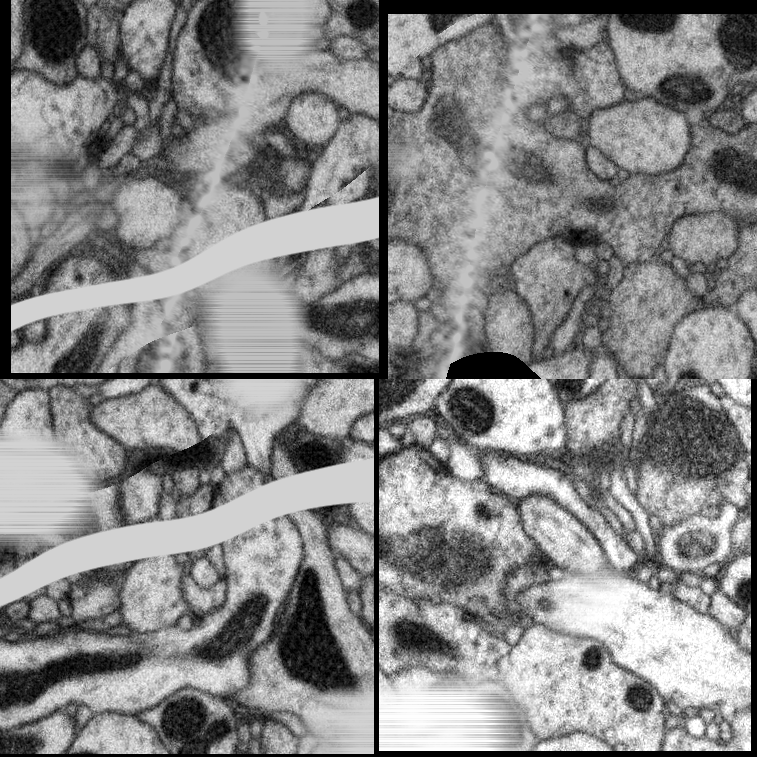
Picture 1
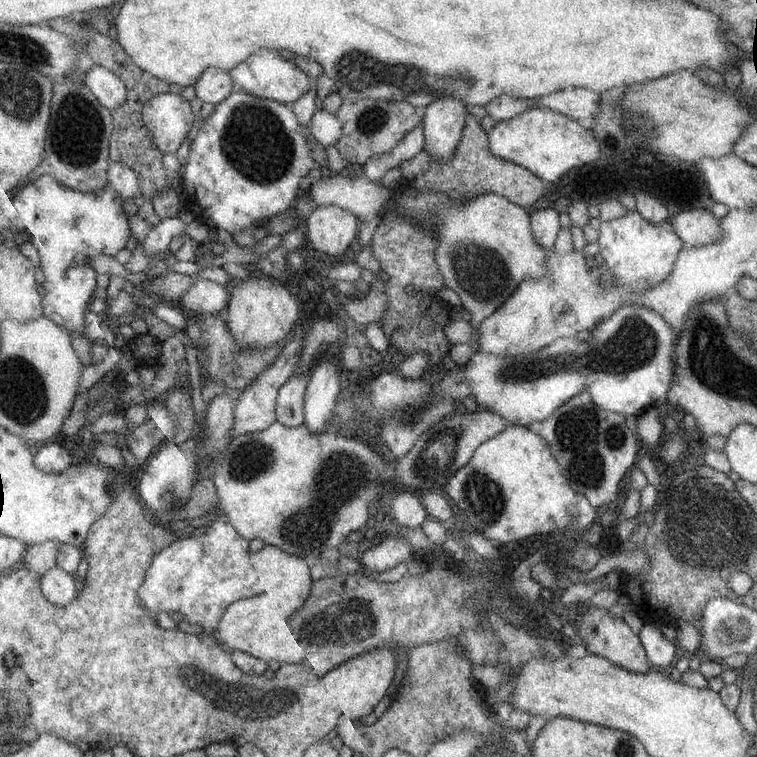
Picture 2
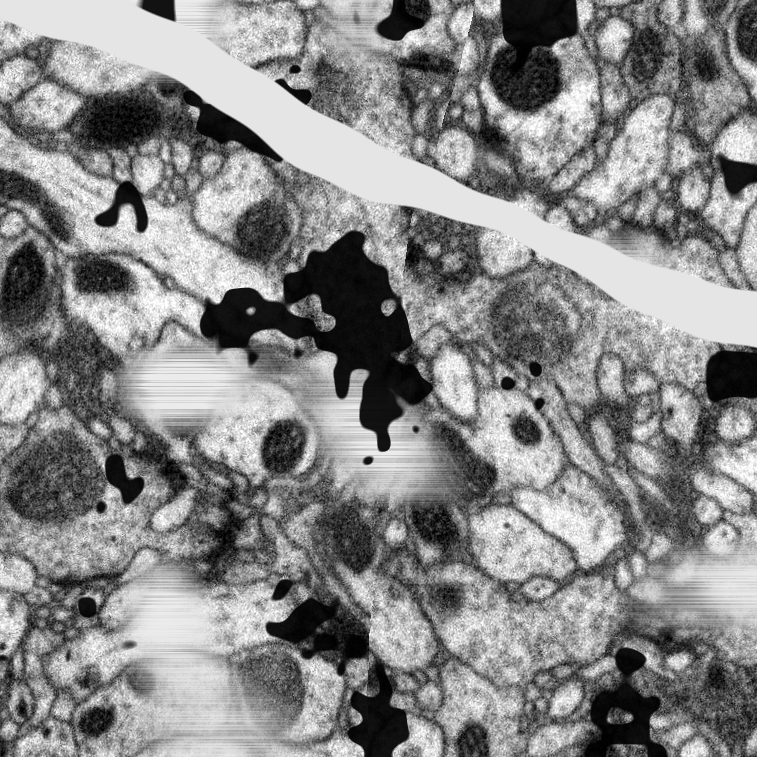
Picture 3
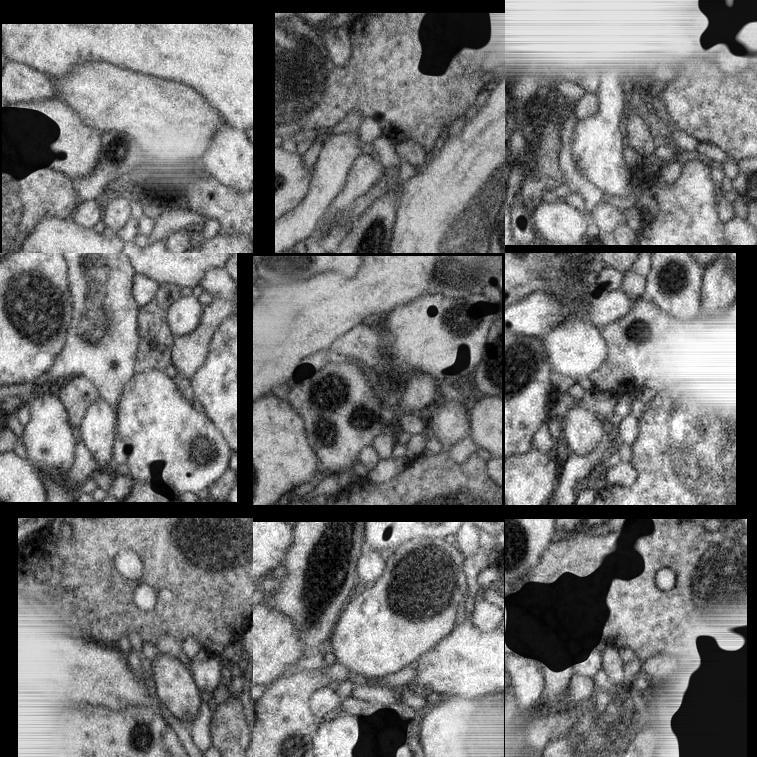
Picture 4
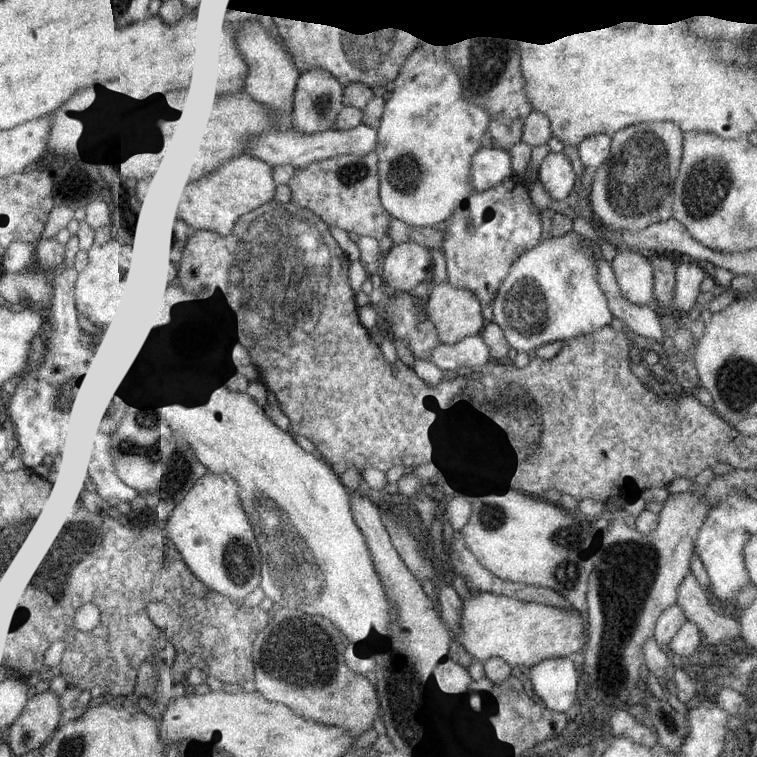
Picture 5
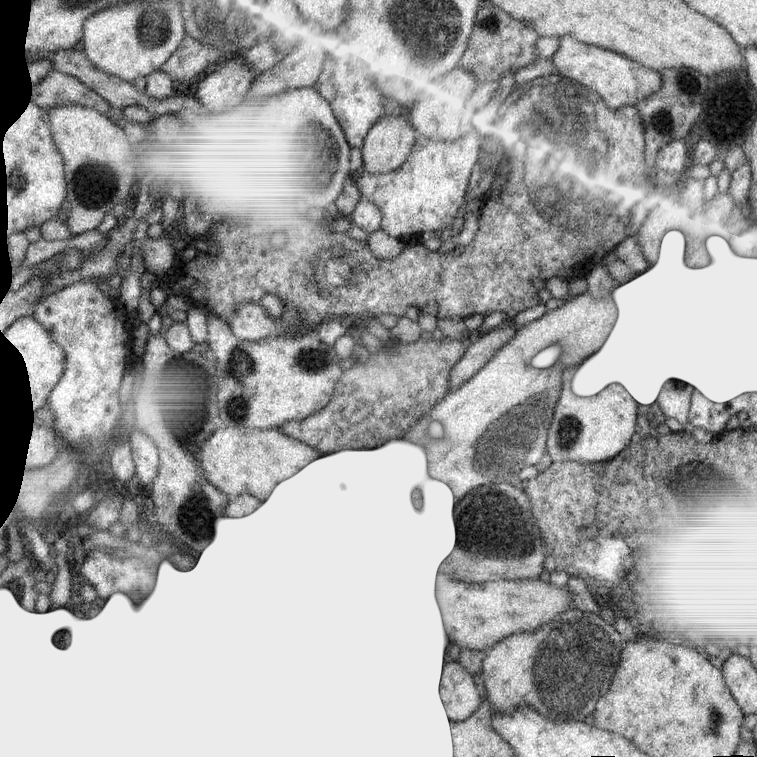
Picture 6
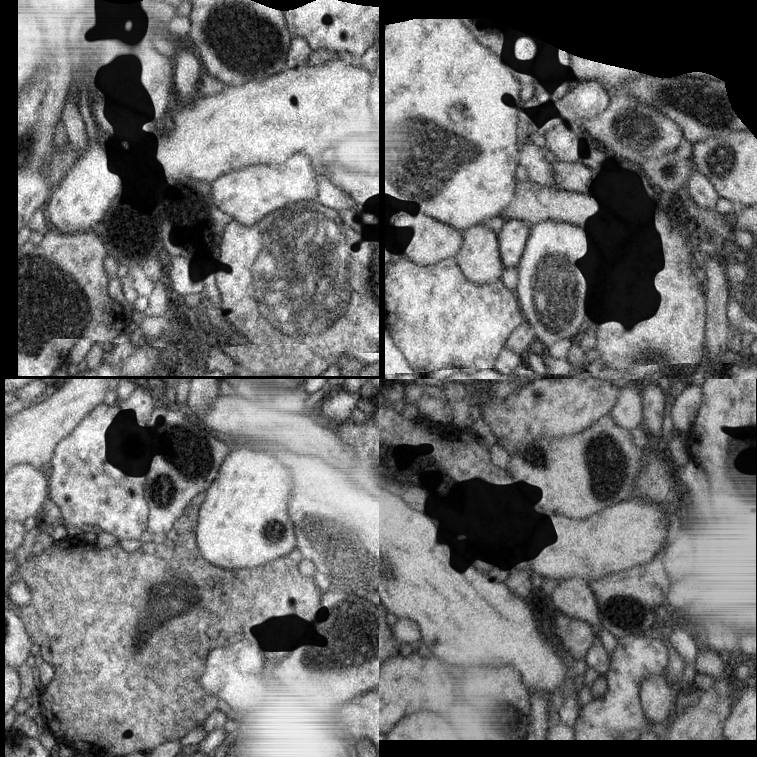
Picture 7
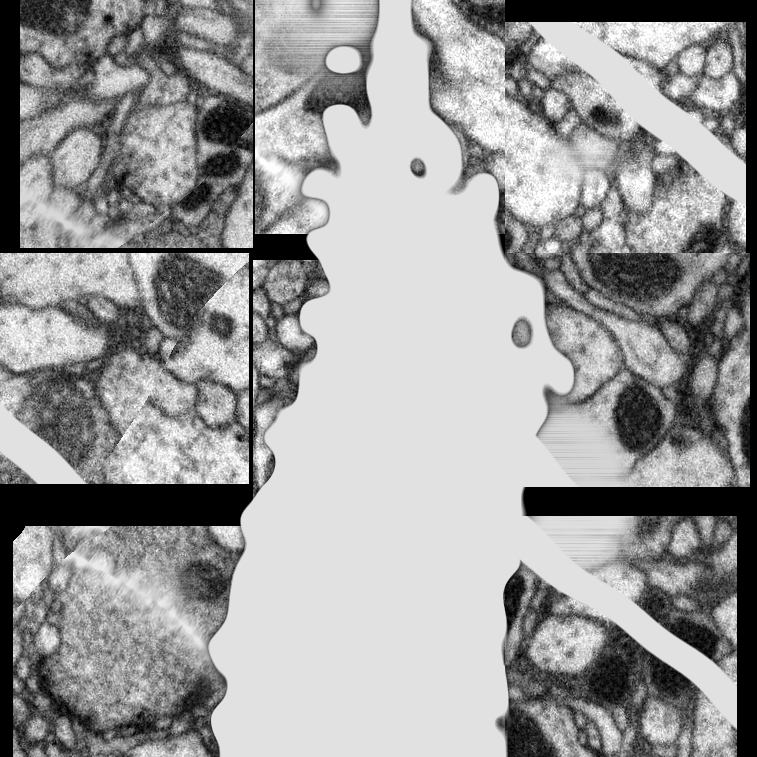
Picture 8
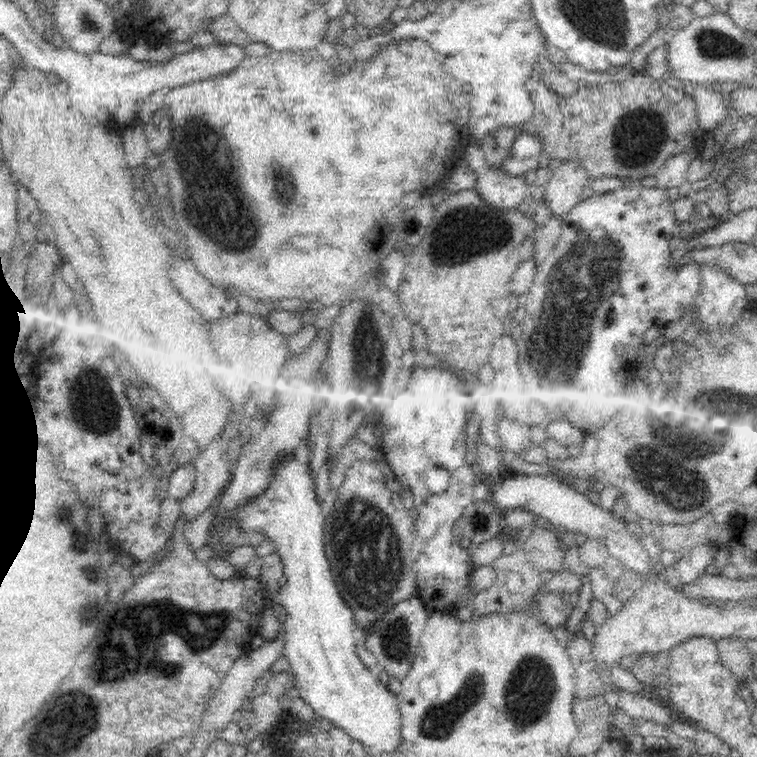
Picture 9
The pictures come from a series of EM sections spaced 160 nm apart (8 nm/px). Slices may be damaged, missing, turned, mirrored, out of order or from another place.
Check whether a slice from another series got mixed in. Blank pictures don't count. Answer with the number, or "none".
9

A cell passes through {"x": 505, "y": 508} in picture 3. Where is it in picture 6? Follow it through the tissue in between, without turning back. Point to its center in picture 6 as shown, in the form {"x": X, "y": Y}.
{"x": 265, "y": 464}

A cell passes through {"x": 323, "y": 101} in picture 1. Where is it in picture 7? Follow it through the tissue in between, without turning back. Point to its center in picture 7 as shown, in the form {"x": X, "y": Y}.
{"x": 425, "y": 241}

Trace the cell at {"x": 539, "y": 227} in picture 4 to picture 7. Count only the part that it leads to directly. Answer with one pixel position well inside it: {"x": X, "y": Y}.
{"x": 750, "y": 721}

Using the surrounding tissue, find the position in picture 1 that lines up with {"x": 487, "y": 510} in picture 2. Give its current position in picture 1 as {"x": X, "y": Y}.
{"x": 469, "y": 428}

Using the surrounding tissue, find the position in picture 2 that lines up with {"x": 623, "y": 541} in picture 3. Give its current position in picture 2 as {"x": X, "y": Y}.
{"x": 158, "y": 604}

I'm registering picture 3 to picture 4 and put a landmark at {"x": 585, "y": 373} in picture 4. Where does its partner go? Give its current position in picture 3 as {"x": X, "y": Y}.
{"x": 461, "y": 87}

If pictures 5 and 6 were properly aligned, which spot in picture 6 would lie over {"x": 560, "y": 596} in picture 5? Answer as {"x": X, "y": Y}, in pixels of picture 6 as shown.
{"x": 250, "y": 431}

